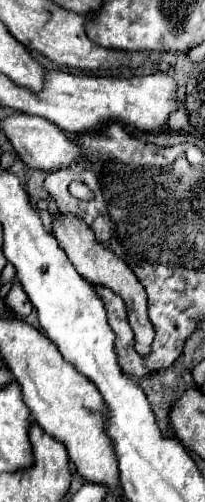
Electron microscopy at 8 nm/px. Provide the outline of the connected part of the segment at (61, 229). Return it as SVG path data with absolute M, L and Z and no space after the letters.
M55 215L53 219L53 235L59 241L59 247L67 253L69 261L73 263L75 271L79 271L79 275L85 281L91 281L91 285L101 285L107 287L111 291L115 291L115 295L119 295L127 307L127 319L131 323L131 329L135 333L135 351L141 357L151 355L151 345L155 339L155 329L147 317L147 297L145 297L145 289L143 285L137 281L135 273L127 267L127 263L123 259L119 259L117 255L113 255L109 249L105 249L101 243L97 243L95 235L91 229L87 229L87 225L79 219L75 219L73 215Z

